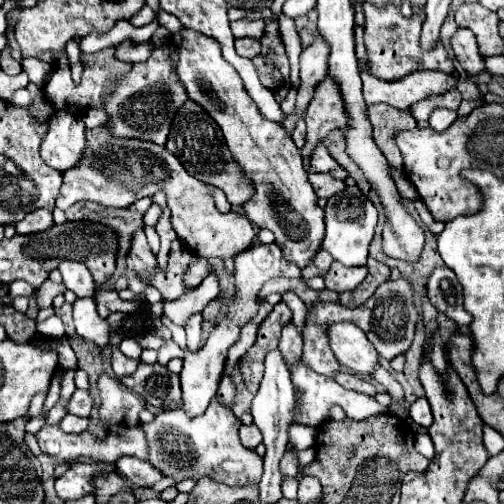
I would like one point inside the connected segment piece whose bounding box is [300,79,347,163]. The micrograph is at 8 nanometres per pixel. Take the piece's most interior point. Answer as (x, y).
(326, 111)

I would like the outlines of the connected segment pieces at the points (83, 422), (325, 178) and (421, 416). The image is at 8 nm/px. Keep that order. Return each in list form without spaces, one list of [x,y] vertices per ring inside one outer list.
[[[66,415],[66,417],[60,421],[60,427],[62,427],[62,431],[66,431],[66,433],[82,433],[82,431],[86,431],[86,429],[90,427],[90,419]]]
[[[312,173],[310,175],[310,183],[312,183],[312,187],[314,187],[314,193],[318,195],[318,197],[324,197],[324,199],[328,199],[328,197],[332,197],[334,193],[338,193],[338,191],[344,191],[344,181],[340,181],[340,179],[334,179],[332,175],[328,175],[328,173]]]
[[[418,397],[410,405],[410,417],[412,417],[412,421],[416,421],[422,427],[430,427],[432,425],[432,411],[430,411],[430,405],[428,405],[426,397]]]

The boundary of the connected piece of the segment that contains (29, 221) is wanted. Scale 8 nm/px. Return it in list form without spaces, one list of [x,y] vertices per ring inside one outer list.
[[[36,209],[32,213],[28,213],[18,225],[16,231],[18,233],[40,233],[46,231],[54,225],[52,221],[52,211],[50,209]]]

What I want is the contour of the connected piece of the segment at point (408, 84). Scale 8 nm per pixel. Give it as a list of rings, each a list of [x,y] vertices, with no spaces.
[[[412,71],[412,75],[406,75],[404,79],[392,83],[376,79],[370,73],[362,73],[362,81],[366,105],[386,103],[396,109],[406,109],[420,99],[456,89],[456,77],[444,75],[444,71]]]

